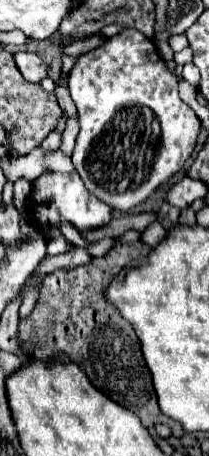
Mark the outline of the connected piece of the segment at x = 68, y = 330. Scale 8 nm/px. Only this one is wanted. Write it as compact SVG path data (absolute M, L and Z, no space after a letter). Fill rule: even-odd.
M115 245L107 255L95 257L89 265L77 269L57 269L45 277L41 287L41 297L29 317L19 321L17 339L25 355L35 359L49 359L57 351L65 351L71 361L75 361L89 377L89 381L105 393L115 403L131 409L147 429L155 423L161 423L165 417L157 405L151 373L143 361L139 339L135 353L135 331L119 315L119 311L103 299L103 289L107 283L143 253L149 253L149 247L135 245Z

